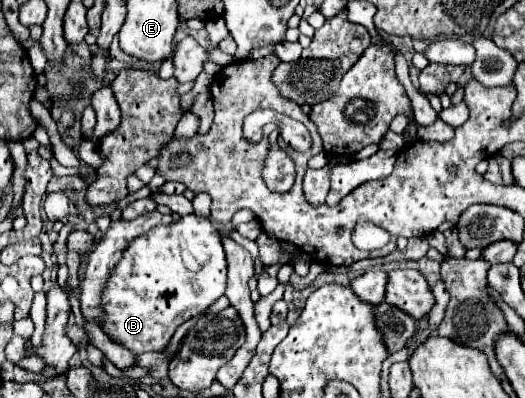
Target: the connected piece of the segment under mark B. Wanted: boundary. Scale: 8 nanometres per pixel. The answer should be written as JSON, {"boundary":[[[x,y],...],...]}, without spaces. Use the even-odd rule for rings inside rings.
{"boundary":[[[199,215],[179,217],[129,243],[101,293],[101,329],[135,355],[161,351],[181,323],[207,311],[225,293],[225,285],[225,251],[213,223]]]}

